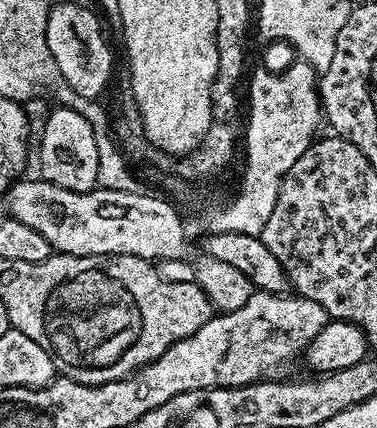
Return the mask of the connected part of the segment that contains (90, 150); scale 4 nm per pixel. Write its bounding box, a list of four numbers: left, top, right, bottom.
[37,107,99,193]

